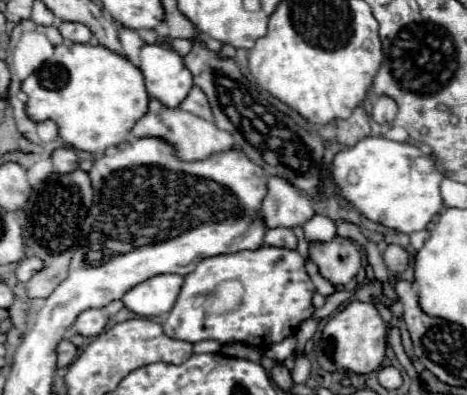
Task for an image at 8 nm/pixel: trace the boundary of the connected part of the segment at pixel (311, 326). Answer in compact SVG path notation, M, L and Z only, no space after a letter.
M307 318L303 324L301 324L301 328L299 328L299 332L297 332L297 340L299 340L299 344L297 344L297 350L295 352L303 352L303 348L305 348L305 342L315 334L315 330L317 330L317 320L313 320L313 318Z

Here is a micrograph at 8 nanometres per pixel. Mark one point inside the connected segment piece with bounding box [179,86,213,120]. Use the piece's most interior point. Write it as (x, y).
(195, 102)

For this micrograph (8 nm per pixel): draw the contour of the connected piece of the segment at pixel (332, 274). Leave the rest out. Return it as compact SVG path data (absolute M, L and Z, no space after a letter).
M335 236L329 242L309 242L309 260L333 286L349 284L361 268L361 252L353 240Z

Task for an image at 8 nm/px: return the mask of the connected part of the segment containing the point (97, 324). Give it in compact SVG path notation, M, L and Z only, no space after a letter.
M85 310L83 314L79 314L79 318L75 320L75 324L71 328L73 328L73 332L77 332L85 338L93 338L103 332L105 324L107 324L105 310Z

